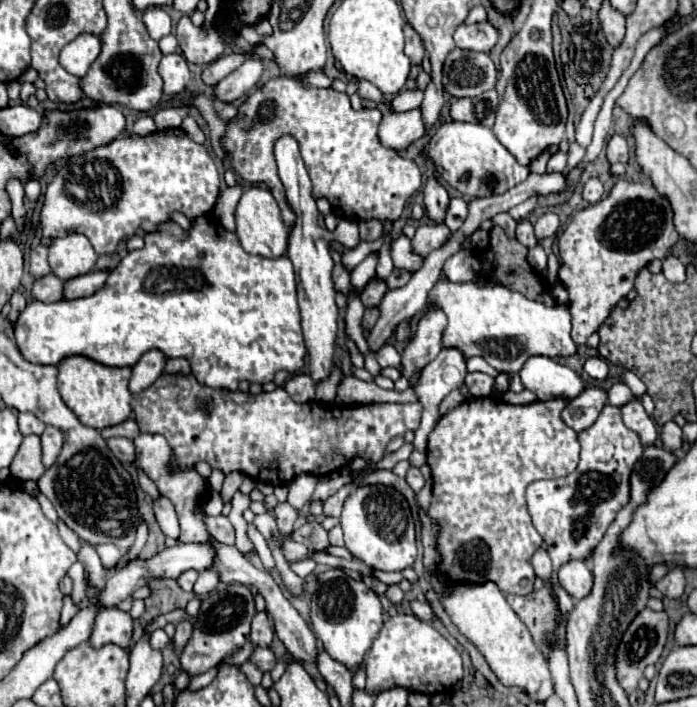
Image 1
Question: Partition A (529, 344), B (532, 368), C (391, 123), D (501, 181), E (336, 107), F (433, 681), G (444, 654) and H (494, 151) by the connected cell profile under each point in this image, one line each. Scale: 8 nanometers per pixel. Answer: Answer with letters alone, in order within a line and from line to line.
A
B
C
D H
E
F G

